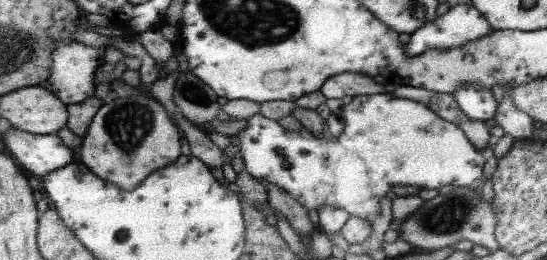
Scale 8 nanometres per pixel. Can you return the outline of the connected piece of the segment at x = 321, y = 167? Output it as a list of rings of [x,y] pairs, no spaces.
[[[389,93],[354,95],[352,101],[344,105],[343,120],[345,128],[340,136],[334,137],[327,131],[326,137],[317,137],[306,128],[285,129],[278,121],[260,113],[248,117],[246,128],[235,134],[244,160],[244,171],[259,183],[269,182],[270,185],[283,189],[307,212],[329,205],[341,209],[350,217],[358,216],[370,222],[381,214],[380,200],[394,186],[413,186],[426,190],[439,190],[446,185],[471,187],[483,176],[486,160],[482,152],[468,140],[464,131],[415,100]]]

